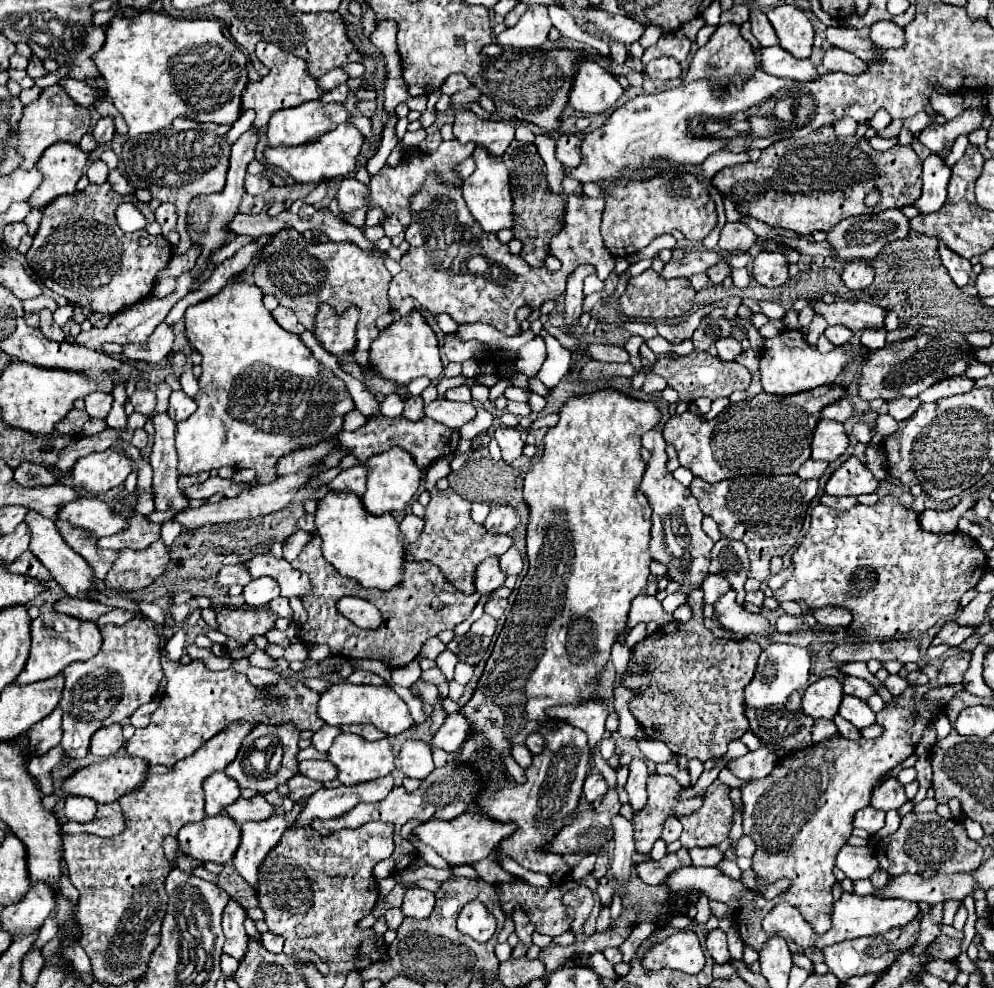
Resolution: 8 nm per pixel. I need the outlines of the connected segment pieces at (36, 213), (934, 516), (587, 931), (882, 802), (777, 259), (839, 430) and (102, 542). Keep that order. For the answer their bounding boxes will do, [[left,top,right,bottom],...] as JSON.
[[24,209,42,235],[920,493,978,533],[582,894,602,935],[870,779,908,811],[752,253,788,287],[812,419,848,461],[98,513,160,551]]

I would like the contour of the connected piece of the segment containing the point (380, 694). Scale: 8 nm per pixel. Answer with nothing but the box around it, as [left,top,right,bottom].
[318,683,414,735]

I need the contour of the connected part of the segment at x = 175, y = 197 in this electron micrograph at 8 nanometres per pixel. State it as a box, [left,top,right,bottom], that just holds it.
[122,119,230,255]

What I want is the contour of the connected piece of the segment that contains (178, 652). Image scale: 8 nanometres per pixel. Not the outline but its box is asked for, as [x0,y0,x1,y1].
[166,608,201,661]

